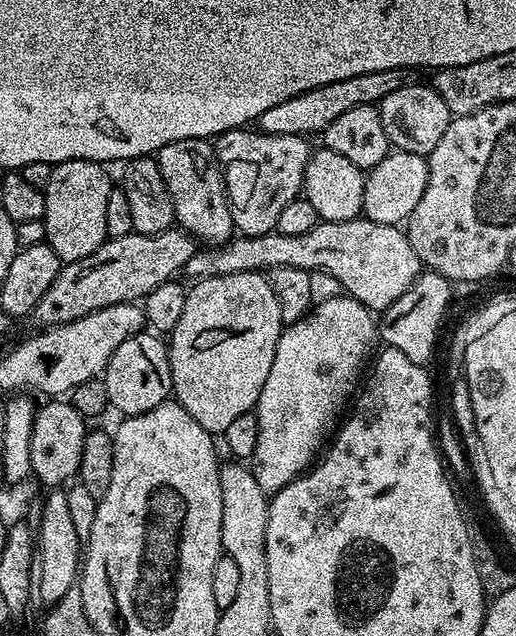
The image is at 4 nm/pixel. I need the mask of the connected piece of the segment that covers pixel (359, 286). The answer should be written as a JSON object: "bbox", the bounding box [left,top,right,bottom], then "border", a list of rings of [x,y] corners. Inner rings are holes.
{"bbox":[185,217,424,313],"border":[[[359,217],[352,221],[332,221],[331,223],[318,222],[308,233],[300,233],[300,237],[284,237],[277,233],[268,235],[244,235],[239,234],[229,241],[211,246],[209,249],[195,250],[192,261],[188,261],[185,269],[191,280],[211,279],[213,275],[231,275],[241,271],[261,271],[275,267],[290,266],[306,271],[327,271],[340,281],[343,292],[351,295],[356,301],[360,301],[368,310],[381,313],[400,297],[416,281],[416,277],[422,274],[424,268],[422,262],[416,257],[416,249],[408,241],[405,230],[401,226],[380,225],[376,221]]]}

